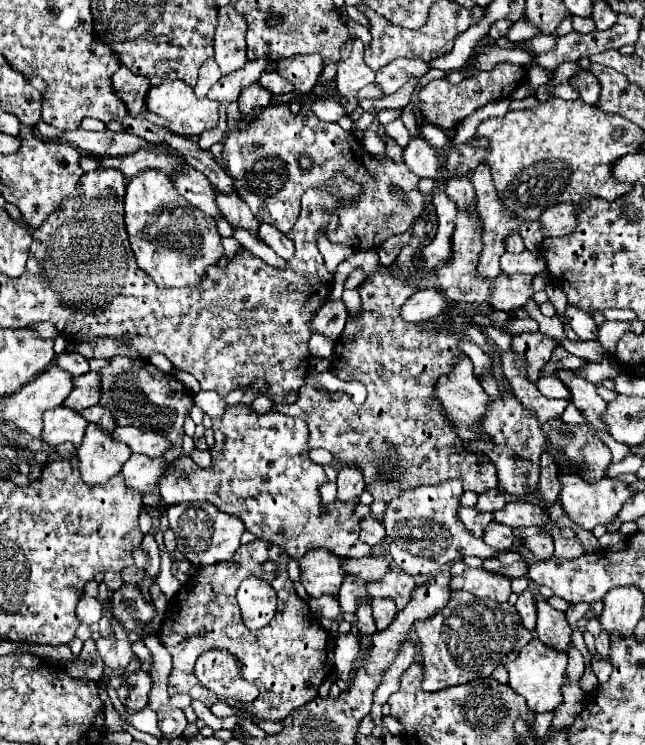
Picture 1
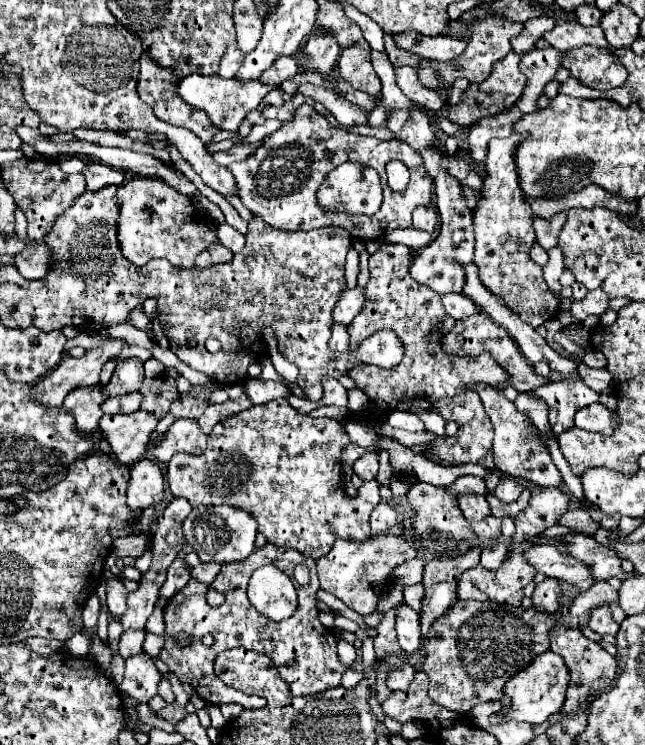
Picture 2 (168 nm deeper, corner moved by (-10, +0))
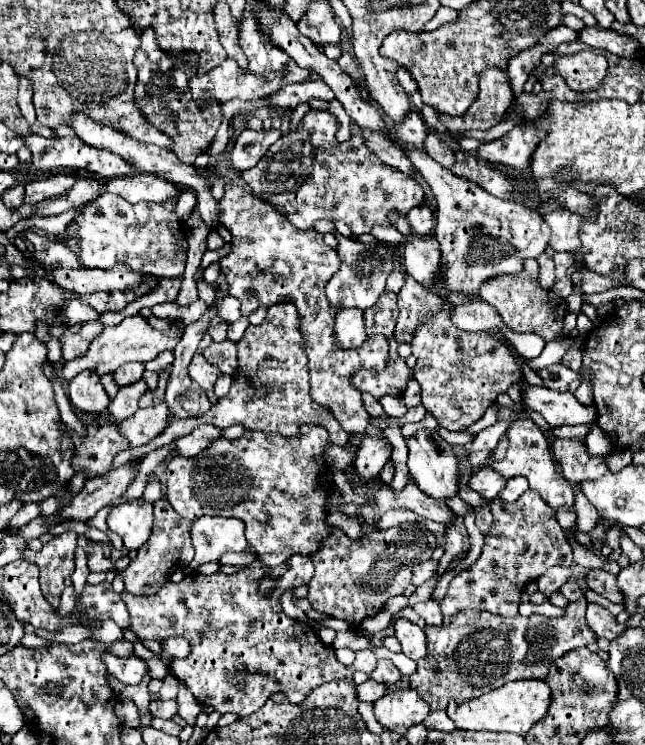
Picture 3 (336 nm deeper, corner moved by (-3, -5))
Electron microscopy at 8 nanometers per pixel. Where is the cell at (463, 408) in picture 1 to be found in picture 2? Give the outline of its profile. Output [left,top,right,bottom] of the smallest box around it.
[472,385,562,487]

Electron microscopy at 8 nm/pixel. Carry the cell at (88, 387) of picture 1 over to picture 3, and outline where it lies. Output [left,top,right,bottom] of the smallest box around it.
[113,362,145,386]

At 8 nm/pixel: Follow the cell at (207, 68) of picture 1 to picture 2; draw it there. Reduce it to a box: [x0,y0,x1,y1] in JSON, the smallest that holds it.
[216,43,244,79]

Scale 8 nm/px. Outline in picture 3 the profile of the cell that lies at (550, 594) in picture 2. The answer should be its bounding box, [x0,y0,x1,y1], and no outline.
[537,566,571,596]

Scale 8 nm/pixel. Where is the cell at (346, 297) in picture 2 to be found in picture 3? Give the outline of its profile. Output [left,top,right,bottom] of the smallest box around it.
[325,232,401,310]

